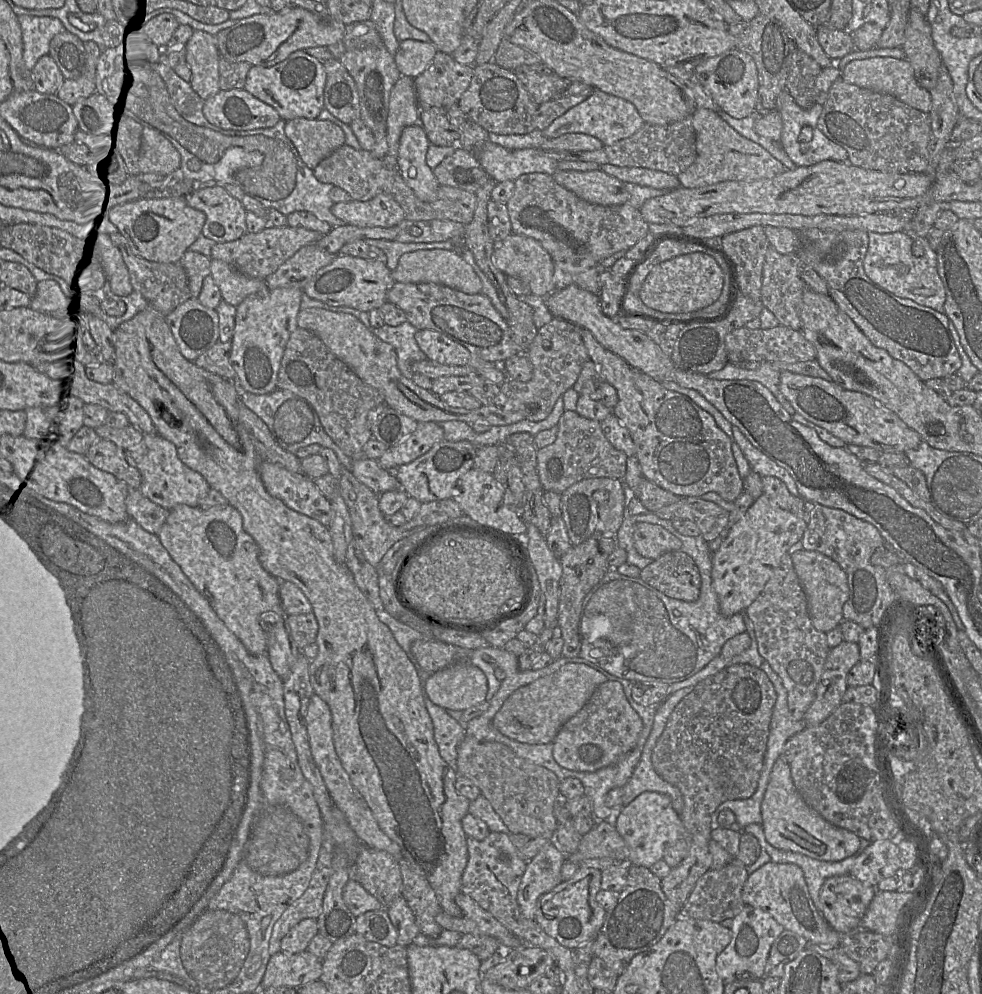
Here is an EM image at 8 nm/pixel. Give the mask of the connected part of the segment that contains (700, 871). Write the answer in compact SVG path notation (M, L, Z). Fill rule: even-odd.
M736 664L722 669L722 671L711 675L694 686L694 690L689 693L680 703L676 706L674 711L671 713L666 727L658 739L653 753L652 753L652 765L656 773L662 777L666 782L678 788L682 794L684 805L682 812L679 817L683 823L685 830L685 838L689 842L689 853L686 858L675 868L672 868L670 873L661 879L662 890L667 899L672 903L674 910L679 913L683 908L684 904L688 900L691 892L693 891L698 880L704 875L709 869L711 869L712 855L709 851L709 843L711 837L711 823L712 815L716 811L717 807L726 801L747 799L750 798L756 791L758 781L764 766L764 758L767 750L767 742L770 732L770 722L772 718L772 712L774 705L777 700L777 694L775 688L768 678L767 674L760 668L754 667L750 664Z

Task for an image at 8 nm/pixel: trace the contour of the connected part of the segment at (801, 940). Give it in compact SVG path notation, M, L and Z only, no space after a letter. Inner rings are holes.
M784 929L771 946L765 965L765 977L779 977L784 975L785 965L794 960L808 944L803 936Z

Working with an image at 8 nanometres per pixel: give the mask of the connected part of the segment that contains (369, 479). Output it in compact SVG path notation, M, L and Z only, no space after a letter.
M362 457L353 460L350 470L360 482L378 494L402 489L395 472L382 468L375 459Z

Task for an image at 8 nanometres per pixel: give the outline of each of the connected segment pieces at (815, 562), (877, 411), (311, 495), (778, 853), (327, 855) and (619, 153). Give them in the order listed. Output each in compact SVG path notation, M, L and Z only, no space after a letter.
M799 550L792 554L792 563L808 602L808 612L814 627L827 633L844 620L843 606L849 597L847 575L831 558L817 551Z
M789 371L780 373L779 389L795 411L846 444L871 447L883 452L905 453L922 442L918 432L873 397L842 388L834 382Z
M269 461L260 462L258 472L271 496L280 499L290 509L316 519L329 529L332 521L331 504L313 479Z
M749 824L744 832L753 835L758 839L764 849L775 863L791 863L799 866L805 877L810 897L816 908L821 912L820 890L826 879L837 875L848 875L856 859L871 844L870 841L861 838L857 852L841 861L822 861L811 858L797 852L780 850L772 846L765 837L764 829L760 824Z
M323 831L323 843L307 889L274 924L269 940L270 956L281 951L281 940L292 927L306 918L318 919L322 911L324 893L333 872L332 857L333 844L325 839Z
M691 116L666 125L645 123L631 137L620 140L611 146L594 151L545 150L559 161L595 162L600 165L612 164L620 167L641 167L666 172L677 176L685 171L696 159L696 136Z

